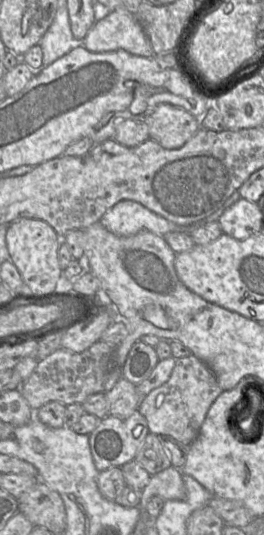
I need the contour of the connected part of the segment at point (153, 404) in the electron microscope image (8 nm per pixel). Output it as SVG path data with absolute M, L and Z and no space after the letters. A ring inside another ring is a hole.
M191 354L176 359L168 381L142 397L138 411L145 417L151 433L168 435L189 446L197 437L210 406L222 391L211 369Z

